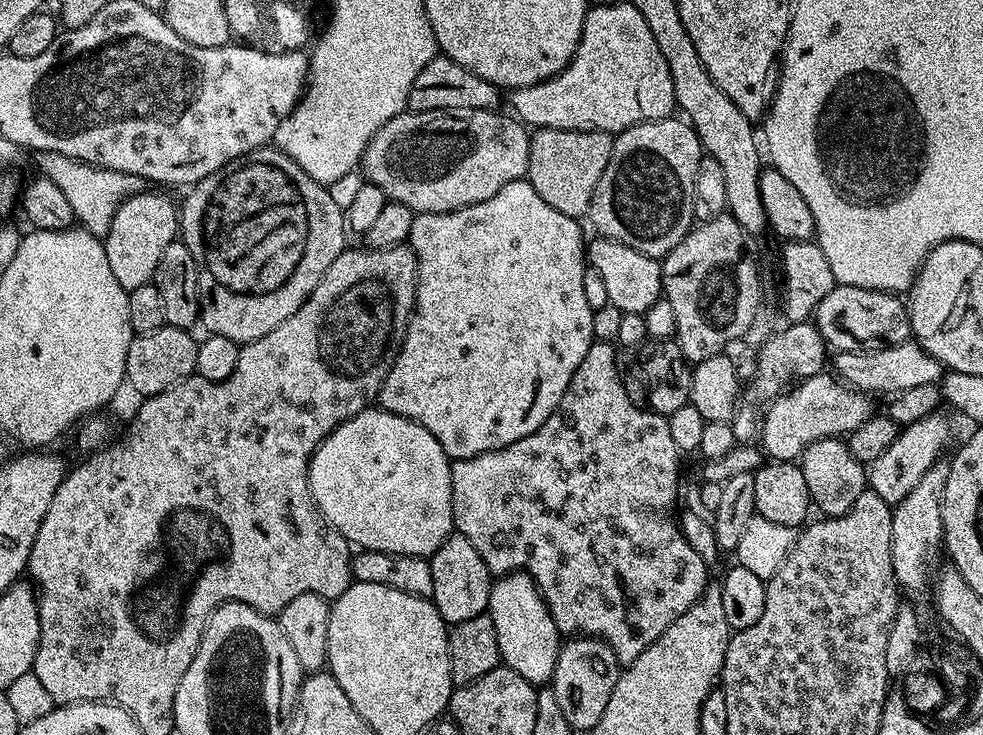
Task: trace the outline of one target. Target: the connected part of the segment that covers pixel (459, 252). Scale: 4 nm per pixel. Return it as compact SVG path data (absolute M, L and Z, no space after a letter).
M527 179L510 182L494 198L490 198L486 202L478 202L474 206L466 206L453 212L421 212L416 214L413 218L413 225L410 226L410 234L408 235L410 246L416 253L418 263L418 281L414 289L414 311L408 323L408 330L404 335L404 342L399 345L398 355L392 361L392 368L384 379L384 385L380 387L378 397L379 407L384 408L387 412L404 416L408 420L417 420L430 434L434 434L434 438L438 438L438 442L442 446L442 450L447 454L449 461L481 456L484 452L493 452L499 448L505 448L522 438L526 438L530 434L534 434L538 430L538 426L542 426L546 422L546 418L550 418L550 414L562 402L562 398L570 386L570 378L574 378L574 370L578 370L578 366L582 366L582 358L586 358L586 350L590 350L590 346L594 342L592 335L592 313L594 310L590 306L590 302L586 302L586 290L582 287L582 278L584 277L584 269L586 267L586 236L580 233L580 228L576 224L579 223L573 217L562 214L558 210L554 210L554 206L542 202L542 198L534 190L534 186L528 183Z

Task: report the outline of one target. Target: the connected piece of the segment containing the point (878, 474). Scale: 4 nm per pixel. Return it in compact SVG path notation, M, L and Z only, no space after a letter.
M931 414L901 427L896 433L894 442L885 452L873 460L866 472L866 484L871 491L874 491L889 506L895 506L908 495L915 493L923 485L924 476L927 475L940 460L940 451L948 444L952 432L948 429L948 420L941 414Z

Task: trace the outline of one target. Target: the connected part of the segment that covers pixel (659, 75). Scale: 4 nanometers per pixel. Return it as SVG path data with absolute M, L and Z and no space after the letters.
M630 2L589 7L584 16L580 41L571 62L558 75L542 81L541 84L515 89L511 96L513 108L511 111L525 125L533 129L561 128L571 132L619 134L636 124L669 119L676 108L670 66L666 66L666 58L662 58L662 50L658 50L658 42L654 42L654 34L650 26L646 26L644 14Z

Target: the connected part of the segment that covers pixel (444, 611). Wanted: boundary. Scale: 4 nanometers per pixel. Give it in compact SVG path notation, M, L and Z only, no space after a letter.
M453 534L445 538L442 546L432 553L430 563L434 574L434 590L430 599L445 624L455 626L466 622L466 618L478 618L487 613L494 577L486 562L482 562L478 550L470 546L465 536Z

